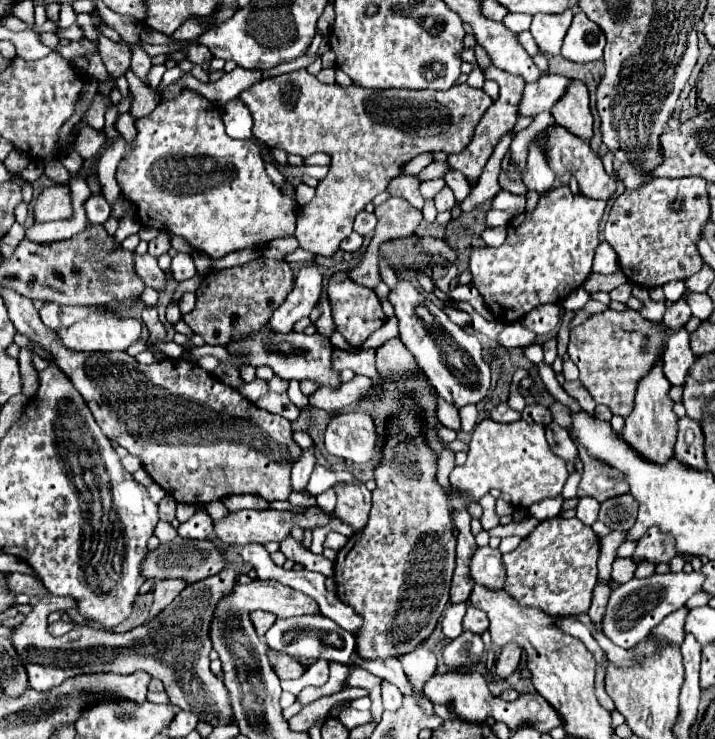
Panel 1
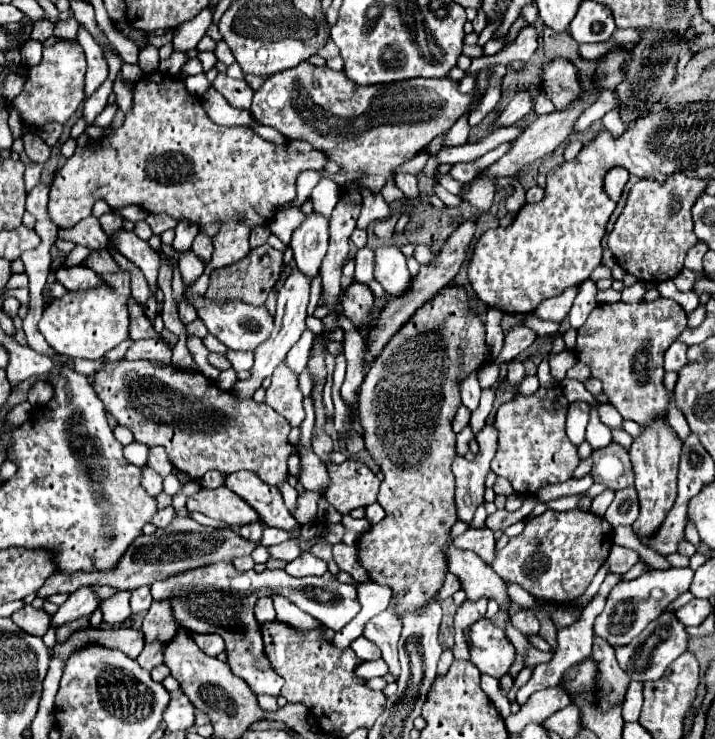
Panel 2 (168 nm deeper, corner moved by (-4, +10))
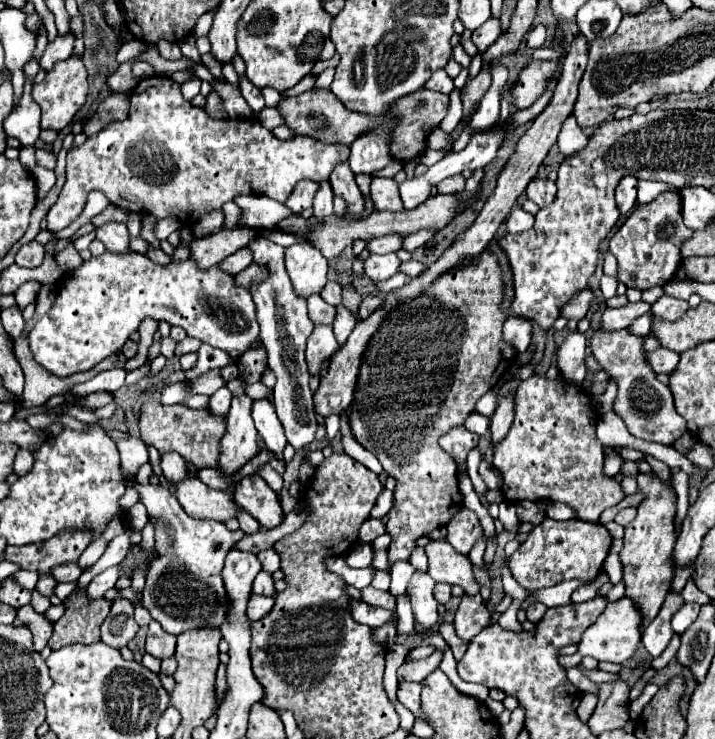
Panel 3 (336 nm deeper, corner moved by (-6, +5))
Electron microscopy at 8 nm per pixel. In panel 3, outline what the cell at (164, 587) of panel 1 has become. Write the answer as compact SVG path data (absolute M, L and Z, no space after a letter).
M151 622L149 624L149 632L147 632L147 646L145 652L155 656L155 658L171 658L175 654L175 636L167 634L159 622Z

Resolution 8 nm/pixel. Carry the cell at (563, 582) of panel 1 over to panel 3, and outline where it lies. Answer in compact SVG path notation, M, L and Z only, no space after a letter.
M545 518L545 522L535 526L529 532L527 540L509 558L509 570L513 578L527 592L537 592L541 588L549 588L571 578L587 582L595 578L597 572L601 570L609 554L609 548L611 548L611 534L603 524L593 524L583 520L555 522L551 518Z

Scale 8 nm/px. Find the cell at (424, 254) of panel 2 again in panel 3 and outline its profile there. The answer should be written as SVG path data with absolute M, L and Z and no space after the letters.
M407 260L407 262L403 262L403 264L399 266L399 272L407 274L409 278L415 278L415 276L419 276L423 270L425 270L425 266L423 266L421 262L417 262L417 260Z

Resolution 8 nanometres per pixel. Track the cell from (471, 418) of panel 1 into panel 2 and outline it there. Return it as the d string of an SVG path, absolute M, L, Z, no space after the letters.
M467 425L459 435L457 435L457 455L465 455L469 451L469 441L475 437L471 425Z

